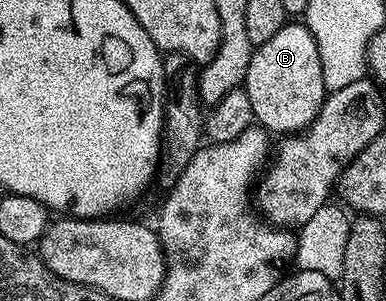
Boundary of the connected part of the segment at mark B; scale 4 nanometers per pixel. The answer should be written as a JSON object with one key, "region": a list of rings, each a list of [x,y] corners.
{"region":[[[299,20],[292,21],[283,26],[277,36],[254,47],[245,89],[249,104],[253,104],[255,122],[264,130],[272,135],[290,136],[307,129],[329,93],[321,76],[317,40],[313,40],[307,25]]]}

